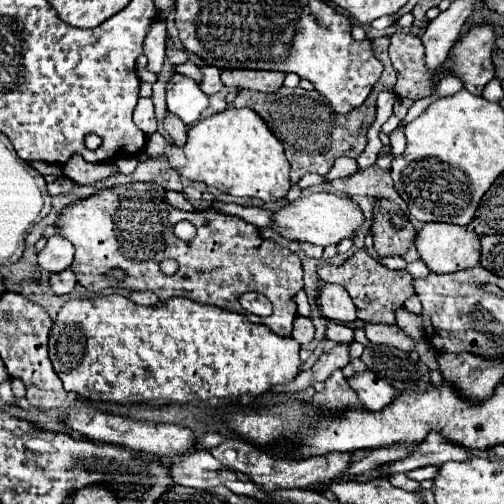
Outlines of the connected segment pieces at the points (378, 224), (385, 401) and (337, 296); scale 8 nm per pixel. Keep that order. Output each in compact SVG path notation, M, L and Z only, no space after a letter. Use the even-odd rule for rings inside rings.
M380 199L374 205L374 249L380 257L404 257L416 239L416 229L402 209L388 199Z
M372 371L358 373L352 379L348 379L348 383L358 393L358 397L366 405L366 409L370 409L370 411L386 409L400 393L390 383L376 377Z
M322 285L318 303L320 303L322 315L326 319L340 321L340 323L346 323L346 325L356 321L358 309L354 307L350 295L346 291L342 291L340 285Z

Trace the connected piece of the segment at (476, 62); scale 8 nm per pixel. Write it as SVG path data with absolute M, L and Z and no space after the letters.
M492 25L472 27L454 47L454 71L464 81L464 87L482 95L484 85L494 79L492 49L496 47L496 35Z

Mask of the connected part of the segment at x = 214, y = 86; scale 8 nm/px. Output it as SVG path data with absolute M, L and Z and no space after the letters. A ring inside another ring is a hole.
M200 65L200 71L202 71L200 87L204 89L204 93L208 93L208 95L218 93L218 91L222 89L222 81L220 81L220 71L218 71L218 67Z

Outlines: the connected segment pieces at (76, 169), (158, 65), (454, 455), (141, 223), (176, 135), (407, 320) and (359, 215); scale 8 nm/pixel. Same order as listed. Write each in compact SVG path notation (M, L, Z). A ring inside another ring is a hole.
M74 155L64 167L64 175L80 185L96 185L98 181L104 181L118 173L118 167L114 163L88 163L80 155Z
M154 21L154 25L148 31L148 37L144 41L144 55L148 57L148 69L156 75L160 75L164 67L164 37L166 37L166 23Z
M430 431L430 435L424 439L424 443L418 445L418 451L412 453L406 459L388 463L388 467L384 471L388 473L408 473L412 469L418 467L426 467L426 465L444 465L446 461L466 461L468 453L462 445L450 443L448 439L442 439L442 435L436 435L434 431Z
M130 183L104 189L86 201L66 207L58 225L58 233L76 247L72 271L76 273L78 283L88 291L96 293L106 287L122 287L128 291L146 289L156 293L160 301L170 297L188 297L236 313L244 313L238 295L258 291L270 299L272 315L250 315L250 321L266 325L280 337L292 337L292 323L296 319L294 297L304 285L300 257L276 241L264 239L256 225L240 217L230 217L212 209L190 213L180 211L166 203L162 187ZM182 219L190 221L198 229L190 243L176 239L172 233L172 225ZM164 259L174 259L178 263L174 275L164 275L160 271ZM112 267L122 267L128 277L124 281L108 279L104 273Z
M172 113L166 115L166 119L164 119L164 129L166 129L168 135L174 139L176 147L184 147L184 145L186 145L186 139L188 139L188 135L186 135L186 125L184 125L176 115L172 115Z
M400 307L396 311L396 325L414 341L422 339L424 337L424 327L422 327L422 317L420 315L414 315L410 313L408 309Z
M326 191L296 199L278 213L274 213L274 229L280 231L280 235L296 241L308 241L320 247L336 245L342 239L354 237L362 225L364 225L364 211L352 197L340 197L336 193Z

